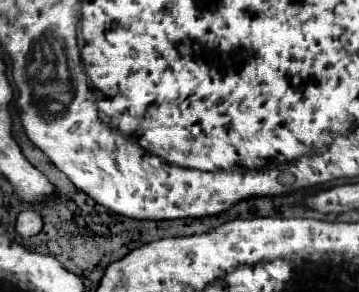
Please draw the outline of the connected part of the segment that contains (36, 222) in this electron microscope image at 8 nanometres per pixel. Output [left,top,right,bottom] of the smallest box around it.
[16,210,42,238]

